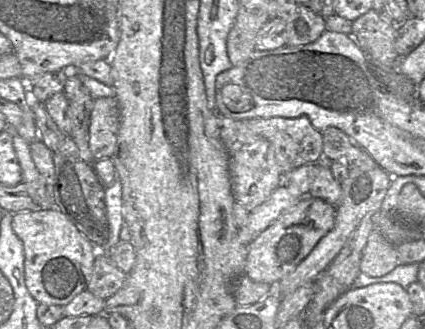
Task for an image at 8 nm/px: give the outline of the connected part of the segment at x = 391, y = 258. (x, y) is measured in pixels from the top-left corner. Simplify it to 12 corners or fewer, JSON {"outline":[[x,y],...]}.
{"outline":[[374,228],[360,271],[372,277],[400,263],[397,247]]}

